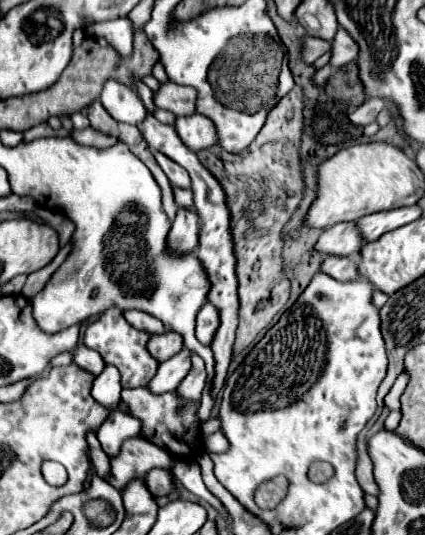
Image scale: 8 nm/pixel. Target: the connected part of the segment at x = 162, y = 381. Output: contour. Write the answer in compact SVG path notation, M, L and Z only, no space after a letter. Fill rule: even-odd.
M181 349L175 357L159 363L159 369L157 369L155 377L149 381L147 389L155 395L173 391L183 381L183 377L187 375L187 369L191 369L189 355L191 355L191 351Z

